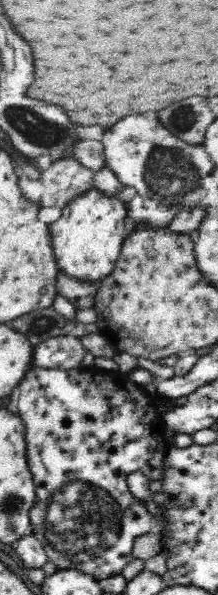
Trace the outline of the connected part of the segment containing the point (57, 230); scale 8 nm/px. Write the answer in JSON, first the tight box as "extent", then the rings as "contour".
{"extent":[49,188,129,288],"contour":[[[92,188],[60,210],[60,217],[49,224],[52,250],[59,272],[78,279],[80,283],[94,283],[96,288],[102,286],[103,280],[115,269],[129,231],[126,207],[122,202],[117,194],[106,197]]]}

